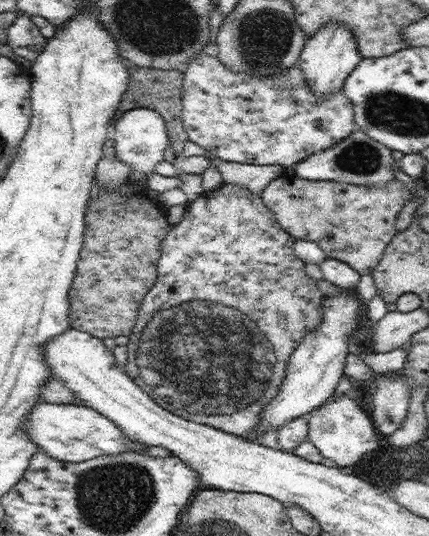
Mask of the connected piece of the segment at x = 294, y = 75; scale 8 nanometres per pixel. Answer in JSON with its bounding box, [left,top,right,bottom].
[182,54,354,172]

